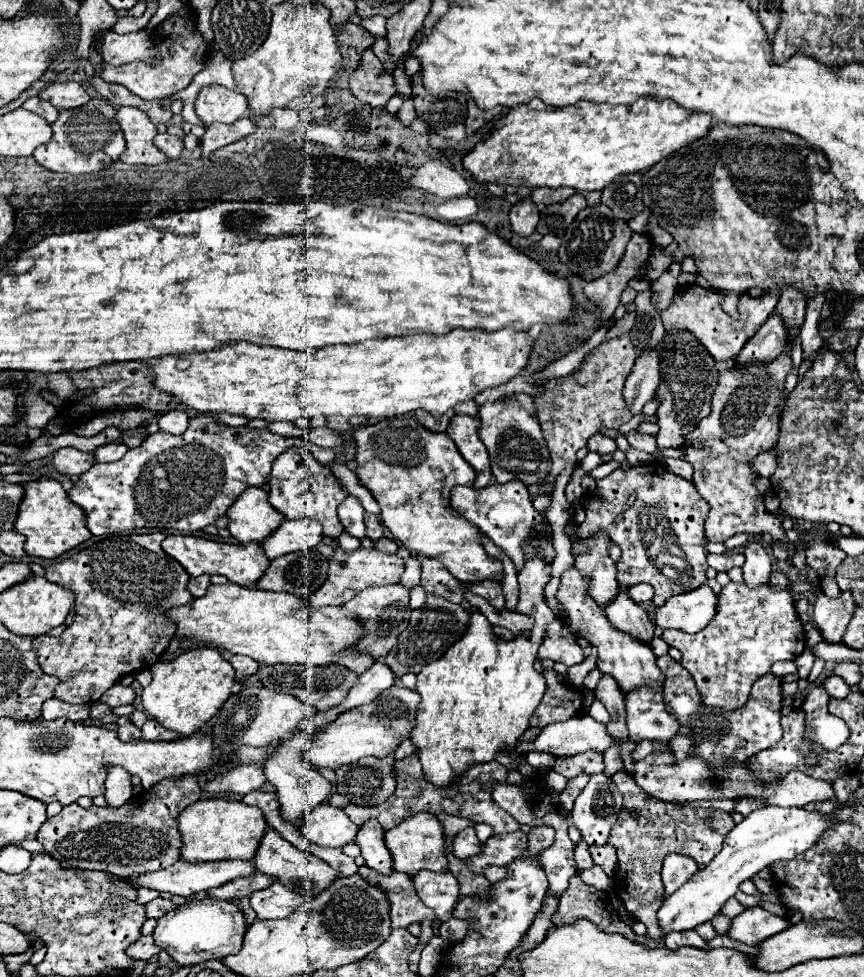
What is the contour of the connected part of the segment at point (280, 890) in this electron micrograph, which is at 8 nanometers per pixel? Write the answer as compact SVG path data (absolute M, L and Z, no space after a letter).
M280 881L272 883L264 891L256 891L250 895L250 905L256 911L256 919L284 919L302 901L304 897L290 889L284 889Z

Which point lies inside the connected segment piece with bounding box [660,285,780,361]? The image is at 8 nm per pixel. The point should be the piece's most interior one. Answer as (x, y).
(694, 308)

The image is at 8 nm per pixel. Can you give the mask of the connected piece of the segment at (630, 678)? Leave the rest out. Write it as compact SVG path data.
M576 567L564 571L556 599L568 611L568 617L564 619L568 629L576 637L588 639L598 649L598 669L604 675L612 675L622 693L628 693L628 689L638 689L640 685L654 685L654 683L664 685L664 673L660 673L660 669L656 667L656 657L654 657L652 649L612 627L612 623L608 621L604 611L590 599L588 579L582 577L582 573Z

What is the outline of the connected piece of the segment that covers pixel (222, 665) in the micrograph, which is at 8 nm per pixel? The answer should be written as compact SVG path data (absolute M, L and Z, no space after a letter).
M194 649L178 655L174 661L158 661L150 667L152 683L142 691L142 705L160 725L188 737L200 731L230 697L234 685L234 667L214 649Z

